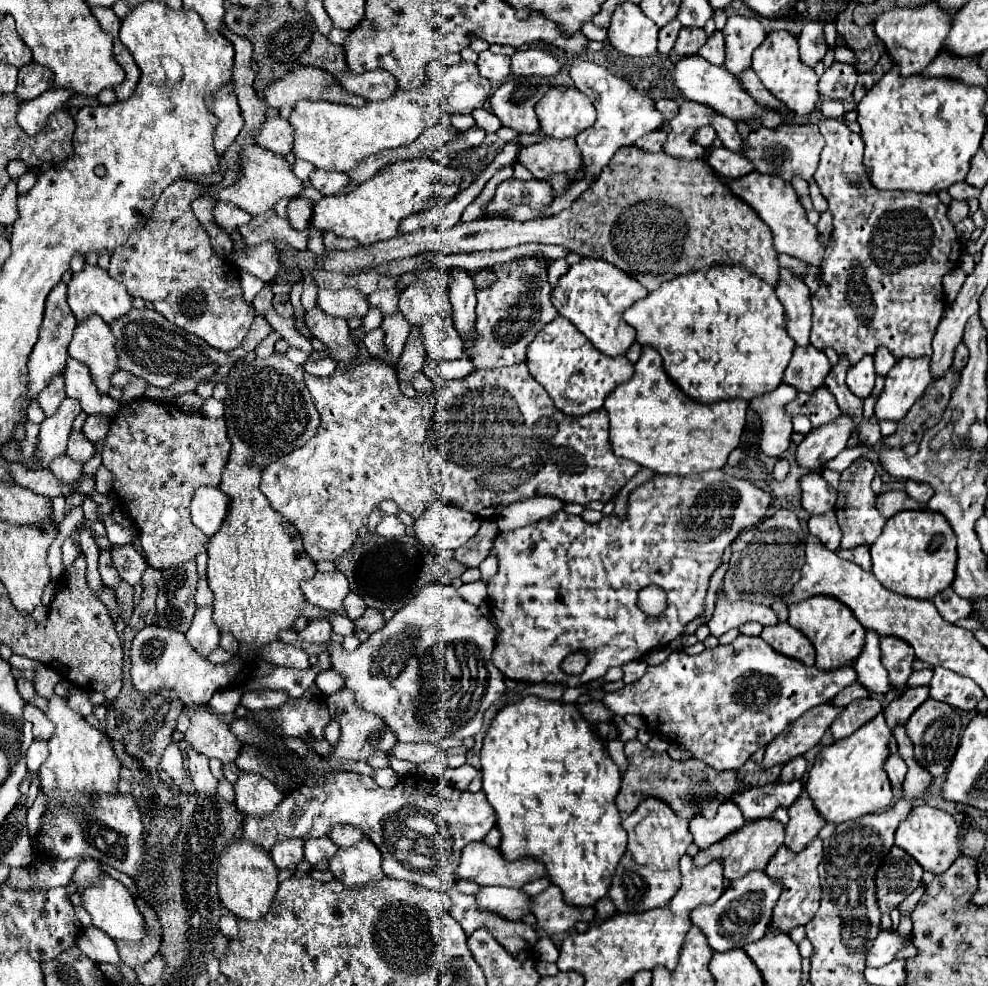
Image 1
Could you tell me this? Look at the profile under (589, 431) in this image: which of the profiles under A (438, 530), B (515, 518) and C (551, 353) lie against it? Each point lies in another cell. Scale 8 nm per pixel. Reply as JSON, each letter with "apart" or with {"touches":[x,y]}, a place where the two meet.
{"A":{"touches":[450,504]},"B":{"touches":[526,499]},"C":{"touches":[551,398]}}

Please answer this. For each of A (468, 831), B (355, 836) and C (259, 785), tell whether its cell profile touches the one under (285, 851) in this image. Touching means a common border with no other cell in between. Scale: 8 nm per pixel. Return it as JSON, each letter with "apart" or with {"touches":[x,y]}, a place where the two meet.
{"A":{"touches":[285,841]},"B":"apart","C":"apart"}

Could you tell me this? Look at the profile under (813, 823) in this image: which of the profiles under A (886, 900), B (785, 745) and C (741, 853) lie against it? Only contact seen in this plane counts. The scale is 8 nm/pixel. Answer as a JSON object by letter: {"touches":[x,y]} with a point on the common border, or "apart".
{"A":"apart","B":"apart","C":{"touches":[784,835]}}

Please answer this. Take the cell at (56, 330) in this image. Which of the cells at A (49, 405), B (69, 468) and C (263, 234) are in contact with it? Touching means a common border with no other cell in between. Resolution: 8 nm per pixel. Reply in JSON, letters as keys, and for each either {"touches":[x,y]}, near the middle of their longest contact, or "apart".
{"A":{"touches":[46,385]},"B":"apart","C":"apart"}

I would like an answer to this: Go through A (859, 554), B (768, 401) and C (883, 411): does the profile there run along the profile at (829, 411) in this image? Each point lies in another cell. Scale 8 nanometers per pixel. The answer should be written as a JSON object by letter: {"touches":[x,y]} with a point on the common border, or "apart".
{"A":"apart","B":{"touches":[788,403]},"C":"apart"}

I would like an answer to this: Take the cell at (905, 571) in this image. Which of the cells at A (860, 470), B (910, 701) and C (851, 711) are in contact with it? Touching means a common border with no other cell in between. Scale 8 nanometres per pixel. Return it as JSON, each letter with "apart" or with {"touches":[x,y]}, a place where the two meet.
{"A":{"touches":[880,533]},"B":"apart","C":"apart"}

